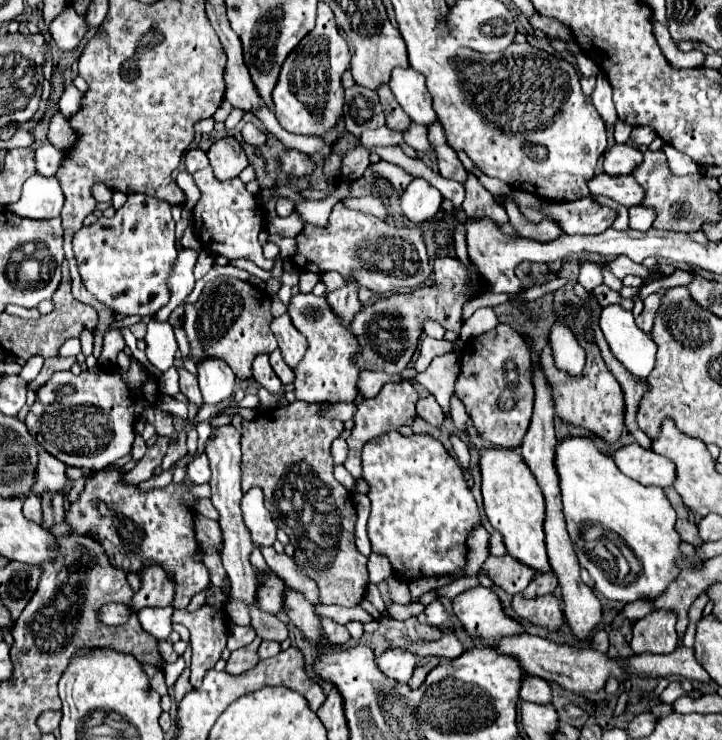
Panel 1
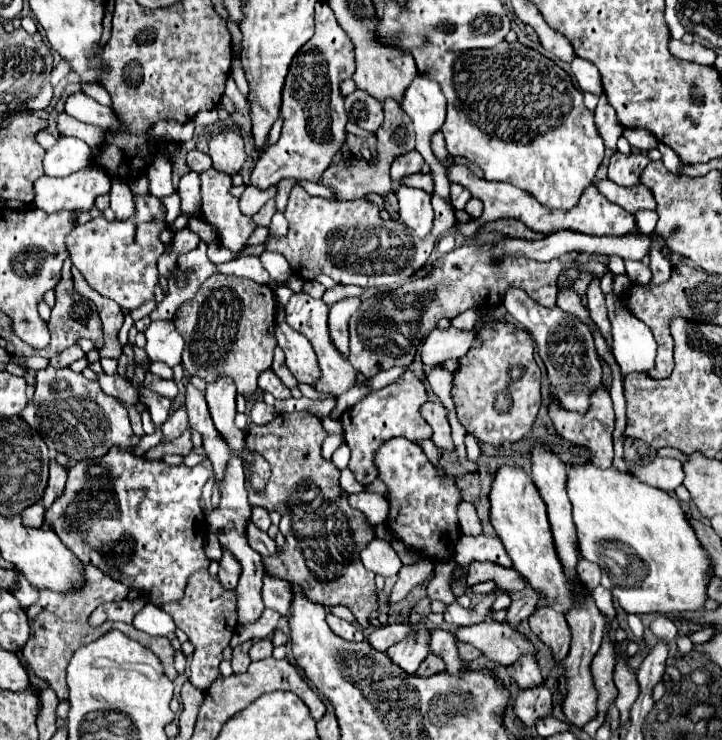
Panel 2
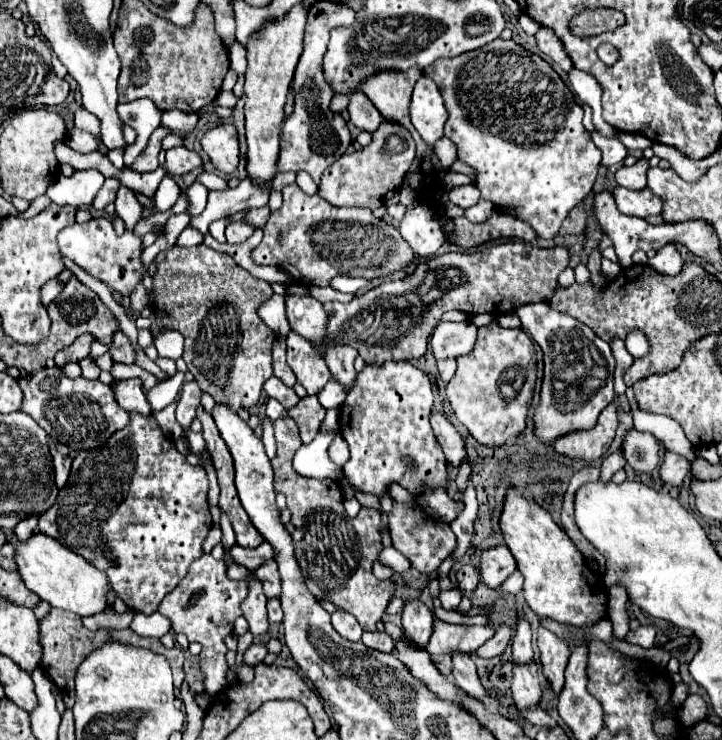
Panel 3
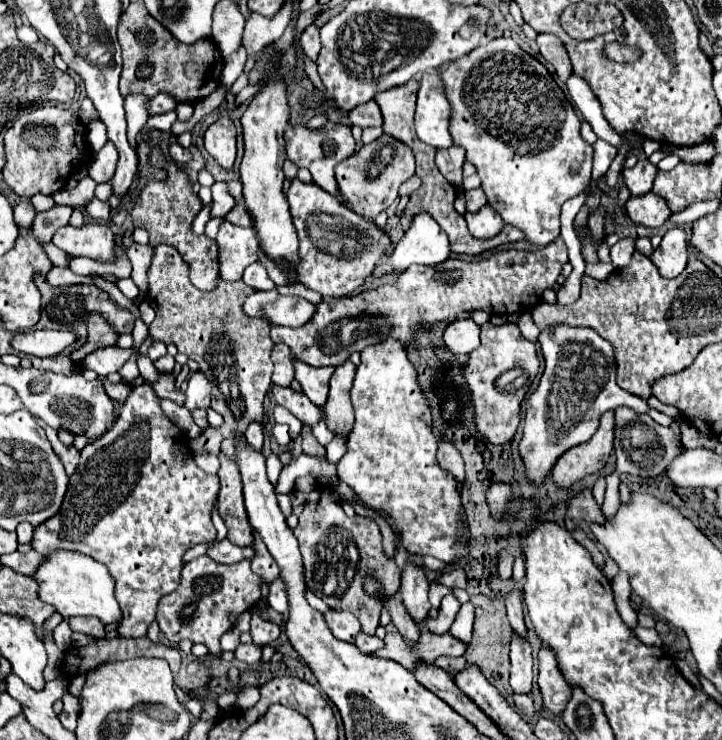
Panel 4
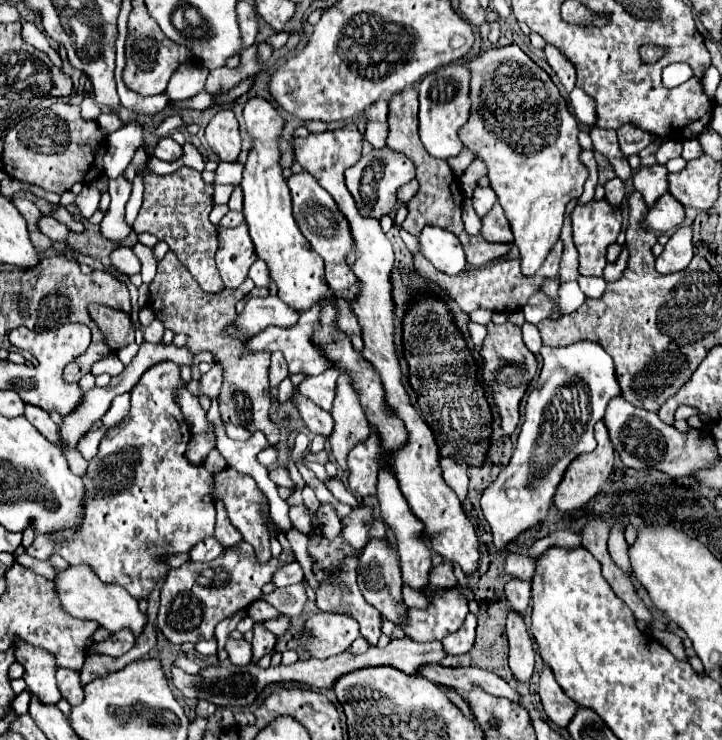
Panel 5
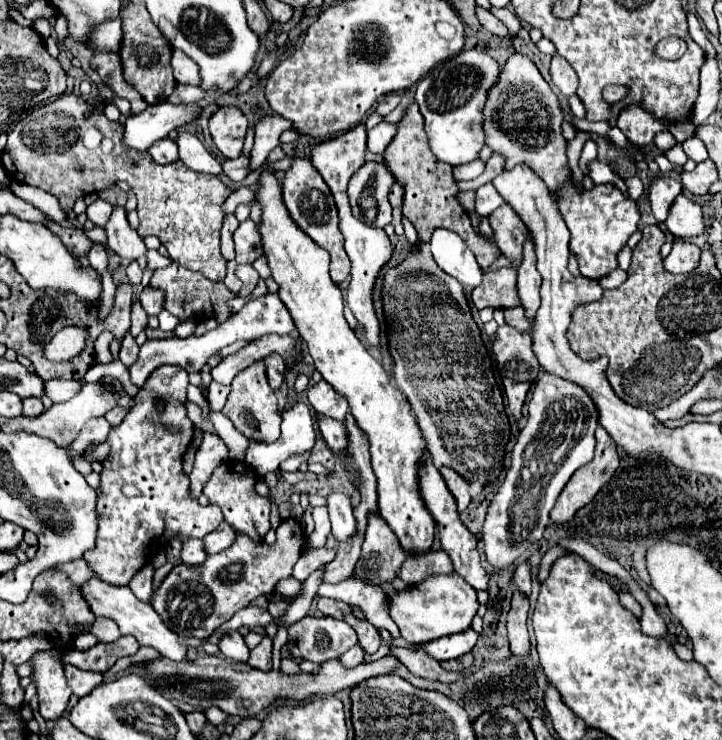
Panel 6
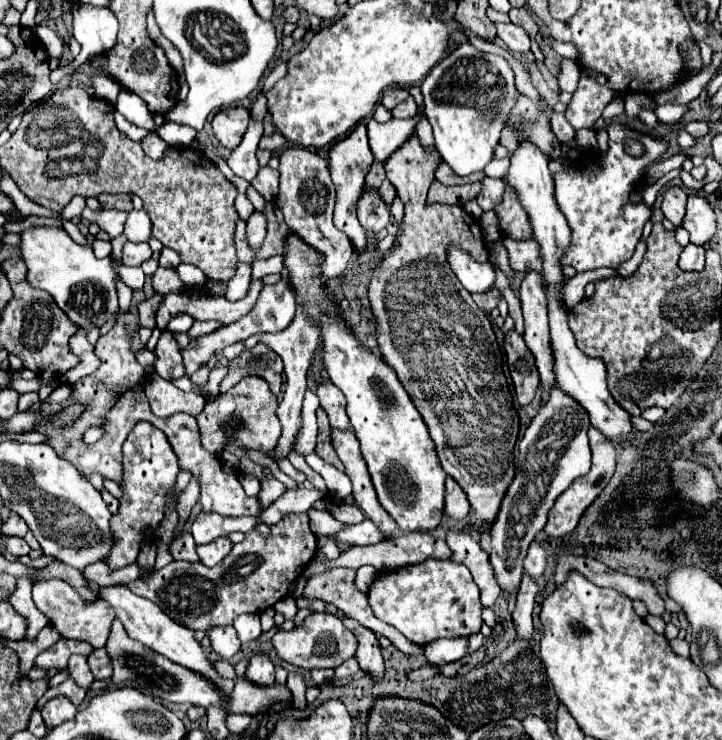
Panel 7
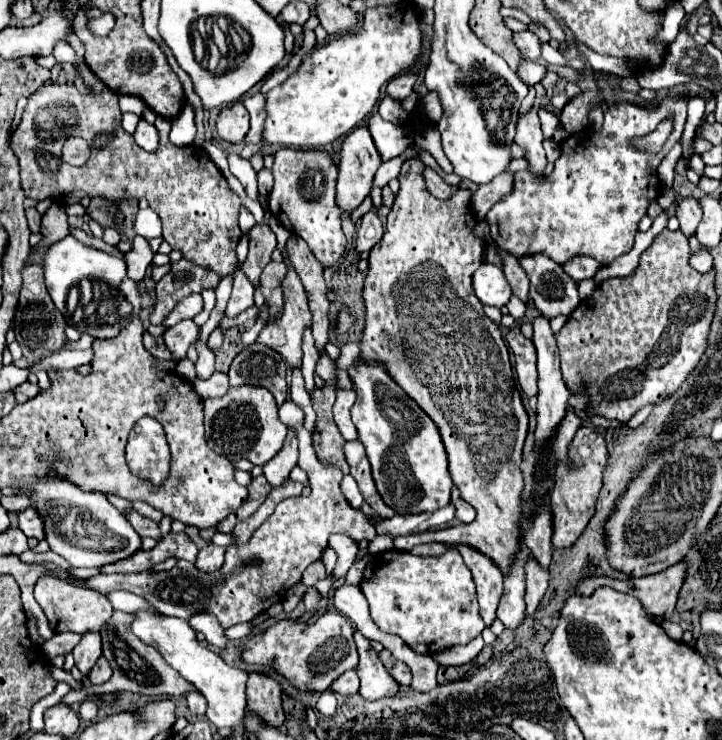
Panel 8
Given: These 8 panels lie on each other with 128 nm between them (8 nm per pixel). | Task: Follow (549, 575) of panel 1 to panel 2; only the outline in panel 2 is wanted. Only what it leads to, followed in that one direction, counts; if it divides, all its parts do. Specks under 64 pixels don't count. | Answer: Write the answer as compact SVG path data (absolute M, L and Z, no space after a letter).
M526 588L526 590L524 590L524 596L518 598L518 600L514 600L514 602L510 604L506 622L508 622L510 626L516 626L518 622L526 620L526 618L534 612L538 600L540 600L540 594L538 594L534 588Z

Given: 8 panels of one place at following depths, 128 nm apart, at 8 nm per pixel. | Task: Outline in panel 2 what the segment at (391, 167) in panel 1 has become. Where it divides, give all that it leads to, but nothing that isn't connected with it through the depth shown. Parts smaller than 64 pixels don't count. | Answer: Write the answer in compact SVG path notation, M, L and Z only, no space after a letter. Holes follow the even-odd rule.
M450 164L446 168L446 174L448 174L450 182L462 184L464 188L468 188L472 192L472 196L480 198L486 206L486 212L480 218L468 223L456 222L455 227L465 238L472 237L484 222L492 222L492 220L508 218L508 216L522 220L528 228L532 228L534 232L542 232L542 234L552 234L552 232L558 232L558 230L572 230L572 232L582 232L582 234L592 234L592 236L624 236L626 232L638 232L634 216L630 212L626 212L624 208L618 208L618 204L610 204L600 192L596 192L594 186L584 190L580 202L574 208L570 208L570 210L550 210L550 208L542 206L526 190L520 190L520 188L504 184L504 182L480 180L466 166ZM416 173L409 176L406 176L399 182L401 186L422 188L422 190L428 190L432 192L434 190L434 180L431 173L423 174Z

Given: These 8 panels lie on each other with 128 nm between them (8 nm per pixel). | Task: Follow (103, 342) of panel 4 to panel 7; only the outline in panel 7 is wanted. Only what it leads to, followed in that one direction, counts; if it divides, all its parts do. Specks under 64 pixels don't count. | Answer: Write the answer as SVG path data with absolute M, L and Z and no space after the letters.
M154 294L152 298L148 298L148 300L144 300L144 302L140 302L140 304L138 304L140 326L144 326L144 328L154 328L154 326L156 326L154 312L156 312L156 308L158 308L158 300L160 300L160 296L158 296L158 294Z

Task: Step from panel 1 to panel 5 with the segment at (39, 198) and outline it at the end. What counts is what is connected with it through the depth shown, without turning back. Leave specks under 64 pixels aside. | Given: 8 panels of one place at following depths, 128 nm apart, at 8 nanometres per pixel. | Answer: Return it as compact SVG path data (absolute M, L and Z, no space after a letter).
M136 122L112 132L106 138L106 154L104 154L104 174L109 179L115 179L126 170L130 164L134 150L142 146L144 128Z

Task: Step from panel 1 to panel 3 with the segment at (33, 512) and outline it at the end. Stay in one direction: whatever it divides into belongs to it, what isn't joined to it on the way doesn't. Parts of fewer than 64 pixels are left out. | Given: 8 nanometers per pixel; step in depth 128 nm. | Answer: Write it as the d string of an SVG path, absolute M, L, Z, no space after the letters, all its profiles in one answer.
M28 516L28 518L24 518L24 520L14 528L14 534L24 540L26 536L30 536L30 534L36 530L36 526L38 526L38 516Z

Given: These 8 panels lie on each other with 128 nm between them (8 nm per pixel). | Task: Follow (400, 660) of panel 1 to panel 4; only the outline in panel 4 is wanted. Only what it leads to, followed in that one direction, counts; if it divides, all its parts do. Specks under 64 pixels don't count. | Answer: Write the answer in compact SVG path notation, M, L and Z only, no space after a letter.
M410 562L406 564L402 572L402 586L400 586L400 598L406 606L412 620L422 626L422 622L428 618L430 602L428 602L428 578L422 566Z

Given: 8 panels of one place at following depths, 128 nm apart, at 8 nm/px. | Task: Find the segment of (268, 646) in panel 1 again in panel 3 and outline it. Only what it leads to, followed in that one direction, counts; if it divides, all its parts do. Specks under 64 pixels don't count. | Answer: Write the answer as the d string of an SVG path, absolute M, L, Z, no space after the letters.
M260 642L260 644L252 644L248 650L246 650L246 654L244 654L244 662L248 664L248 666L256 666L258 662L262 662L264 658L266 658L266 654L268 654L268 650L266 650L266 646Z

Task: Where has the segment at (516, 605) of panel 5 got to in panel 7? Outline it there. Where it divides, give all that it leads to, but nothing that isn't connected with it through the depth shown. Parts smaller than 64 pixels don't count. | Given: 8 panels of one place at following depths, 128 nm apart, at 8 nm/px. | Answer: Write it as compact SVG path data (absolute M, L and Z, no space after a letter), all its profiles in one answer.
M534 542L534 546L530 546L530 550L528 550L528 556L524 558L524 574L536 580L538 576L542 576L544 568L546 568L546 554L544 554L542 546L538 542Z

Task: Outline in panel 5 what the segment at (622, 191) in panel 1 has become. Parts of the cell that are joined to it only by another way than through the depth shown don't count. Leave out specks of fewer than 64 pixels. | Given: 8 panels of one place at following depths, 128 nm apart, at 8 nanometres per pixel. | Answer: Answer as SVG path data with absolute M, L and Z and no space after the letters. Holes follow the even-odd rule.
M664 194L652 206L648 206L642 226L662 234L676 230L682 224L682 220L684 220L684 208L670 194ZM622 244L622 252L618 256L618 260L614 264L608 264L604 268L604 278L610 282L610 280L618 280L622 276L622 270L626 268L628 264L628 250L626 250L626 244Z

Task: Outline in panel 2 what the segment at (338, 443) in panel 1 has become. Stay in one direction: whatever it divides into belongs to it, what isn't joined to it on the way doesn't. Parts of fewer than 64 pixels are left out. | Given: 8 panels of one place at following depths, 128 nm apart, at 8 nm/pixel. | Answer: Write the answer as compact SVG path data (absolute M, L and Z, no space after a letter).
M346 442L338 446L338 450L332 454L332 460L336 462L336 466L338 466L340 470L344 470L344 468L348 466L348 460L350 460L350 448L348 448Z

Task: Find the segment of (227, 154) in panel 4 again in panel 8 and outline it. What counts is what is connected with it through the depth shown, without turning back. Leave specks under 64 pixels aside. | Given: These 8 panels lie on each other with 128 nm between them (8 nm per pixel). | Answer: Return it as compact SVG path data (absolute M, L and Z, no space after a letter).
M242 102L226 106L216 118L218 136L230 144L240 144L248 132L248 112Z

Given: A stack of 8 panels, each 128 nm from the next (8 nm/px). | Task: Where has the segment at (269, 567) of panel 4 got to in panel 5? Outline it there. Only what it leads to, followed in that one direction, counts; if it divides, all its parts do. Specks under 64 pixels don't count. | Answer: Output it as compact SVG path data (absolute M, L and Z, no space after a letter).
M226 468L226 470L218 472L214 478L216 478L216 492L212 498L222 500L226 504L232 524L238 528L238 532L244 536L244 540L254 546L258 562L262 562L262 564L270 562L270 558L272 558L270 532L266 532L266 528L262 528L262 508L266 508L266 496L258 490L256 482L250 476L238 474L234 468Z

